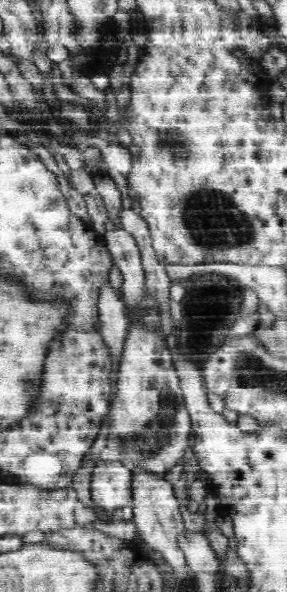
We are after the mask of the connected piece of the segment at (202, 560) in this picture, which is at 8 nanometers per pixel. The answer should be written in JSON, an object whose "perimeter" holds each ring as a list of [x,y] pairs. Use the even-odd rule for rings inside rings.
{"perimeter":[[[184,526],[177,536],[178,546],[186,555],[188,566],[194,572],[213,573],[219,568],[213,548],[202,531],[191,530]]]}

